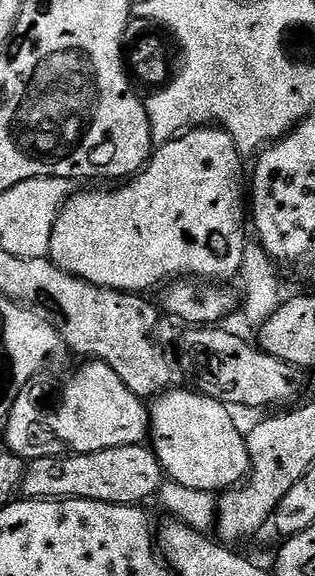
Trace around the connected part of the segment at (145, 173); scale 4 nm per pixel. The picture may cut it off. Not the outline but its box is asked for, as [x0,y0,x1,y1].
[49,126,249,294]

